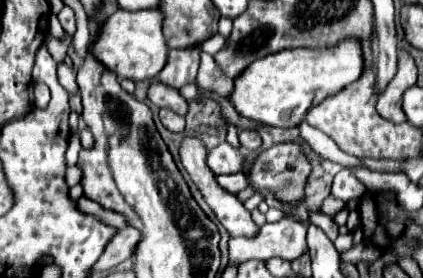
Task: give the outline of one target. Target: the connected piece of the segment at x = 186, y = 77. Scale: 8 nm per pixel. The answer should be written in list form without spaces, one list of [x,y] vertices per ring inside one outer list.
[[[196,44],[196,48],[170,50],[168,62],[160,72],[160,80],[166,86],[182,88],[184,84],[196,80],[198,66],[200,66],[200,44]]]

